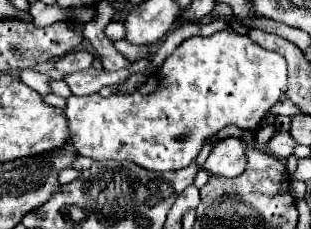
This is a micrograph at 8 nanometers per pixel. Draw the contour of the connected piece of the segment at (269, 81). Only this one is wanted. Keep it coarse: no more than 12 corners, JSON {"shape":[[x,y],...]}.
{"shape":[[231,29],[189,37],[131,95],[71,95],[75,149],[177,171],[253,131],[287,61]]}

